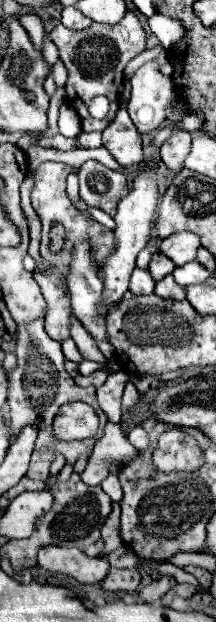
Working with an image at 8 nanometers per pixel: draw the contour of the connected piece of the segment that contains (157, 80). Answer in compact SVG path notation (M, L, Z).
M162 50L156 60L146 62L132 78L132 96L128 102L128 114L138 132L154 132L164 122L164 108L178 96L178 90L170 78L160 72L160 66L168 64L168 50Z

